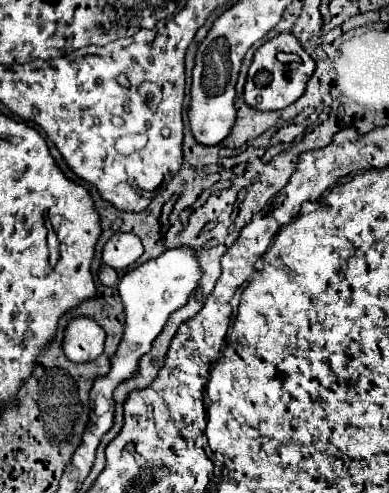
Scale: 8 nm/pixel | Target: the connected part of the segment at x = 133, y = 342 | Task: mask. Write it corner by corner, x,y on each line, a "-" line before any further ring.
183,246
183,248
173,248
167,250
165,254
161,254
155,260
149,260
141,266
137,266
135,270
127,272
121,280
119,280
119,296
125,308
125,328
123,328
123,340
115,352
115,356
111,358
111,372
107,376
101,376
99,380
95,380
91,394
101,392
105,398
109,398
111,408
109,412
105,412
103,416
91,416
89,418
89,428
105,428
105,432
113,426
113,414
115,414
115,402
113,402
113,390
125,382
127,378
133,378
139,370
139,360
143,354
147,354
153,346
153,340
159,336
159,332
163,330
167,318
179,310
181,306
187,304
189,294
199,286
199,278
201,278
201,268
197,262
197,256
191,248

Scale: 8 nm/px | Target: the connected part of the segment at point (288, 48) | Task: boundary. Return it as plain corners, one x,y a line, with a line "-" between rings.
281,32
267,40
253,56
245,82
245,102
257,110
283,110
303,96
305,84
315,70
313,58
301,48
299,40
291,32

